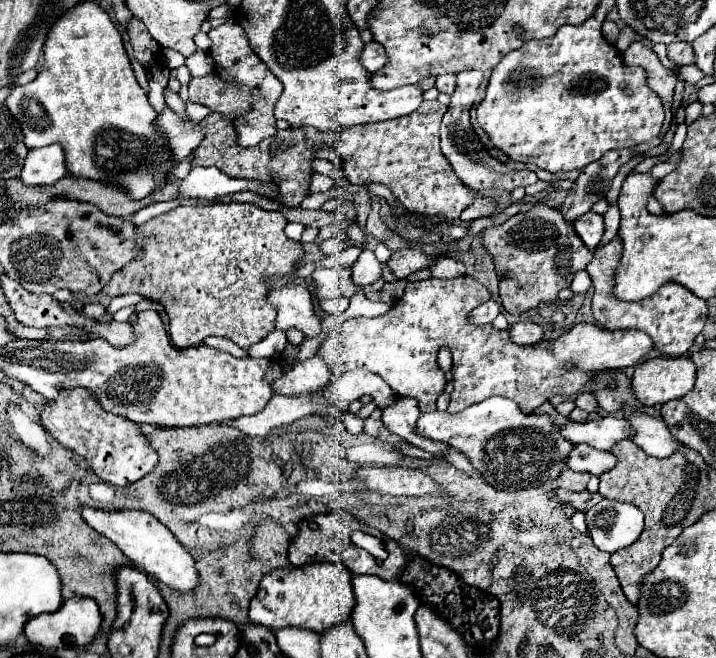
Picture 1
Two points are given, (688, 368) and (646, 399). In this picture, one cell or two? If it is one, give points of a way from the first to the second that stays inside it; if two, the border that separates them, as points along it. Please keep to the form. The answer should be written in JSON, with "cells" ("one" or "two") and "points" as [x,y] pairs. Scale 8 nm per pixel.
{"cells":"one","points":[[651,387]]}

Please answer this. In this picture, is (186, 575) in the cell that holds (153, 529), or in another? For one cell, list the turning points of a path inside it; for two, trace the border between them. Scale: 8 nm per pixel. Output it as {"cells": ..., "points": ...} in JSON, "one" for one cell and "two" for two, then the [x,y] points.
{"cells":"one","points":[[161,555]]}

